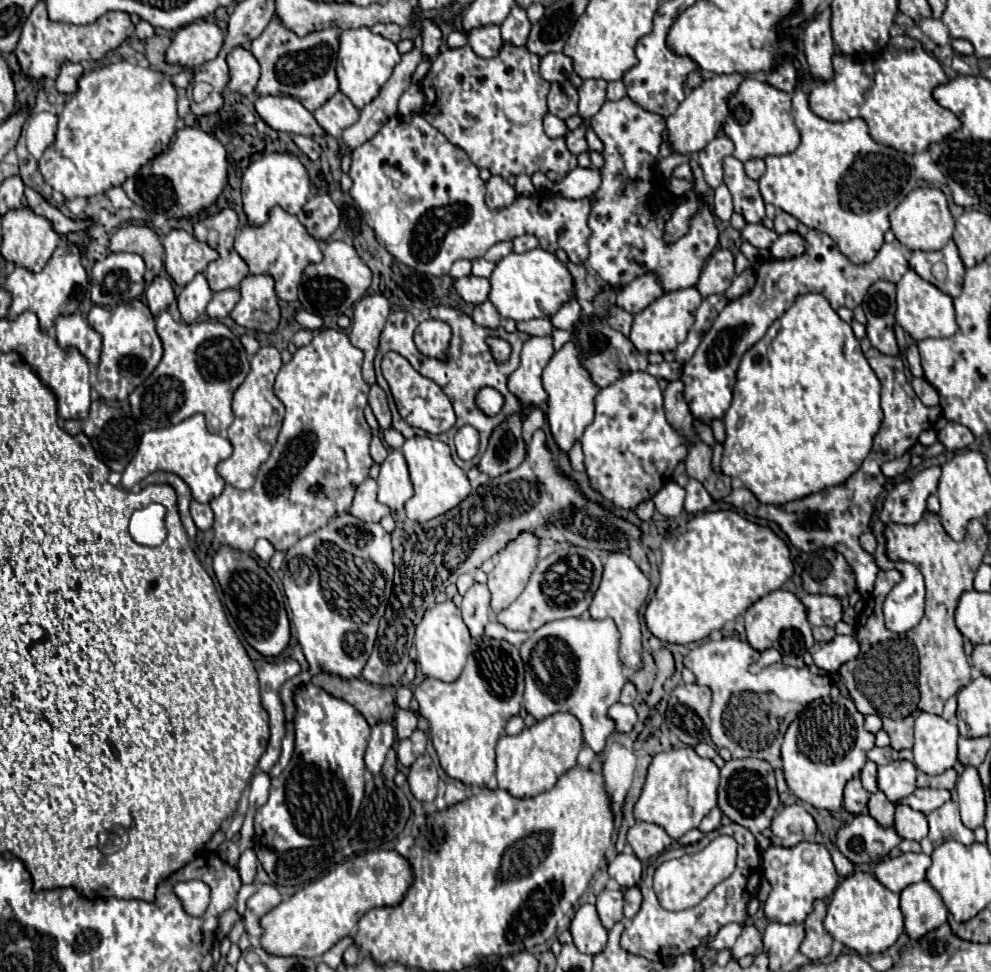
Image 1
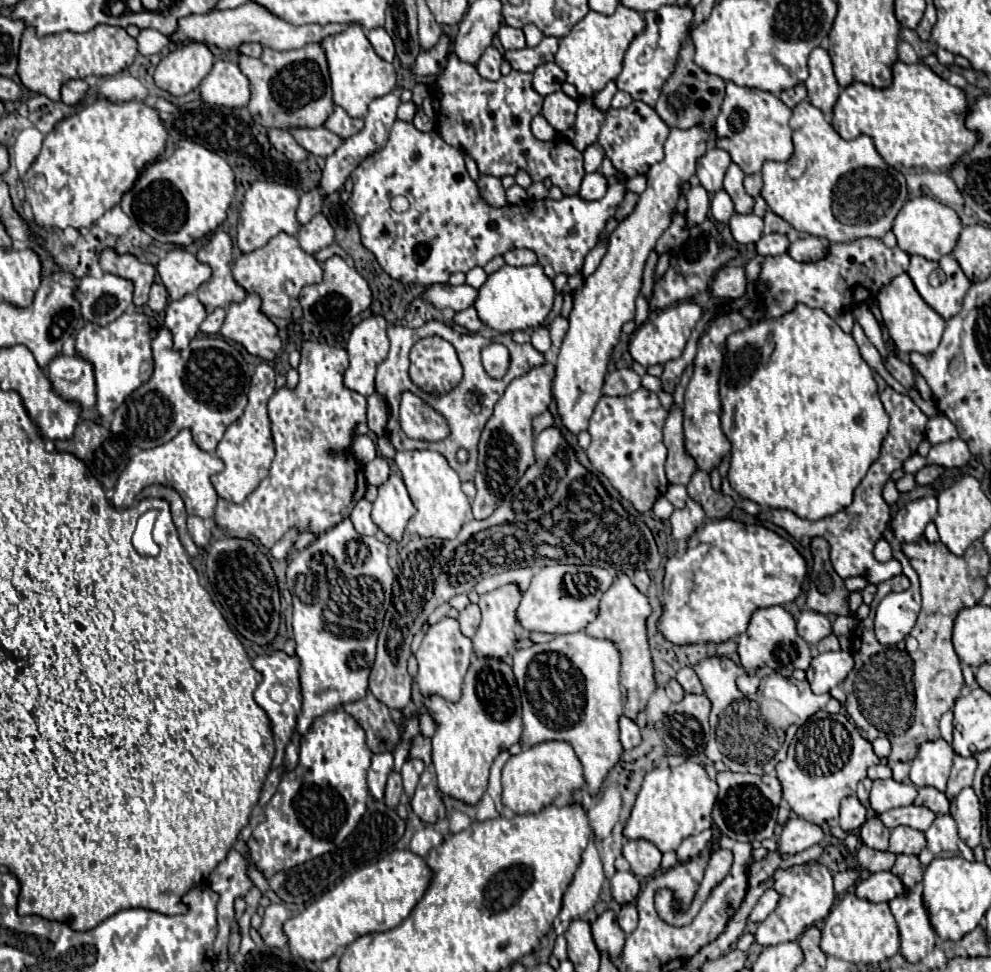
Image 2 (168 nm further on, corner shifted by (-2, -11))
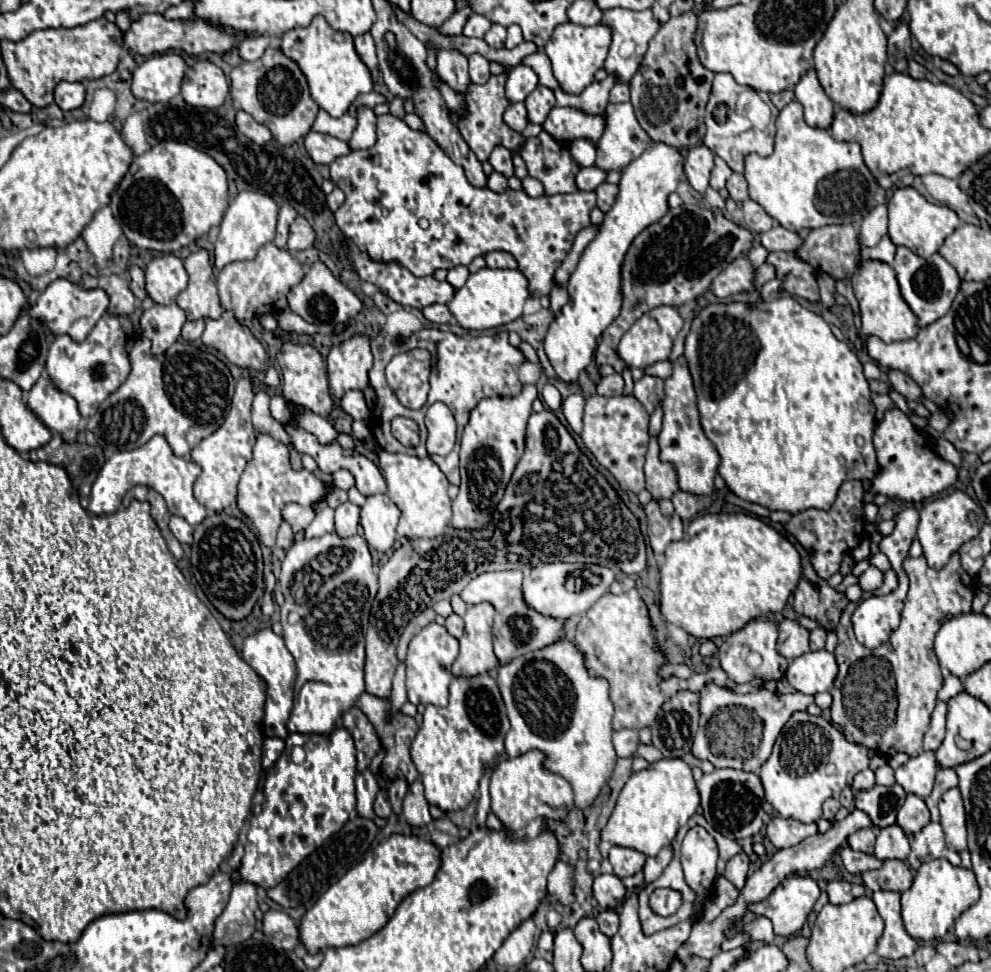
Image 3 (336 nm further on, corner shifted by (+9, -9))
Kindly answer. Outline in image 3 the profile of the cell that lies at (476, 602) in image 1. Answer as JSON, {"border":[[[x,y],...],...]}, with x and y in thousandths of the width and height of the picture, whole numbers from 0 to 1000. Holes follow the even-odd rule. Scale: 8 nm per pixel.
{"border":[[[455,631],[453,635],[451,635],[451,639],[449,639],[449,645],[451,645],[451,649],[457,653],[457,655],[465,655],[467,653],[467,647],[469,647],[469,639],[467,639],[467,635],[465,633],[461,633],[461,631]]]}

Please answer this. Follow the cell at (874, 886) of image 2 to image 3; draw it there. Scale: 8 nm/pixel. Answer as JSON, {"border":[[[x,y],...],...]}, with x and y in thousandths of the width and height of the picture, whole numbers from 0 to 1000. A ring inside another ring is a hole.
{"border":[[[839,906],[839,908],[835,908],[835,919],[837,919],[837,927],[841,931],[857,929],[857,927],[873,921],[873,910],[865,910],[865,908],[857,908],[857,906]]]}

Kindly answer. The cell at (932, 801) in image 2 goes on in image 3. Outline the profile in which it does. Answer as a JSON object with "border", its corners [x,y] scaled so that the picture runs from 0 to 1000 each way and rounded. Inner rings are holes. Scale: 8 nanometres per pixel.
{"border":[[[917,816],[911,830],[905,836],[905,849],[913,857],[925,857],[931,849],[937,847],[937,832],[927,818]]]}

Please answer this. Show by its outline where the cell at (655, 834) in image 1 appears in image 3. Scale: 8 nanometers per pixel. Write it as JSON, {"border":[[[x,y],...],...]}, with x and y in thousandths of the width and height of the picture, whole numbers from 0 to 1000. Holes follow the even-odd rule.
{"border":[[[617,871],[615,876],[615,886],[619,890],[619,898],[625,902],[625,904],[631,904],[635,900],[641,900],[643,896],[649,894],[651,890],[651,880],[641,876],[641,873],[635,873],[635,871]]]}

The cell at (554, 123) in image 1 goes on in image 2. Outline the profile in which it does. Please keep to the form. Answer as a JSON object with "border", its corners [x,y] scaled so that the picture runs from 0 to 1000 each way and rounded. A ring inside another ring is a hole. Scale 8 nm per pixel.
{"border":[[[541,118],[541,120],[537,122],[535,133],[537,133],[537,137],[539,137],[543,143],[547,143],[547,145],[559,143],[559,133],[555,131],[555,127],[553,127],[547,118]]]}

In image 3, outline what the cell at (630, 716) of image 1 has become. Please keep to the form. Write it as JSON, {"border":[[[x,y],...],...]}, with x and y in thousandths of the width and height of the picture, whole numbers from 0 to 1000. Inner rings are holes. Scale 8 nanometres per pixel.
{"border":[[[625,750],[619,754],[619,766],[625,779],[637,779],[643,773],[645,756],[639,750]]]}

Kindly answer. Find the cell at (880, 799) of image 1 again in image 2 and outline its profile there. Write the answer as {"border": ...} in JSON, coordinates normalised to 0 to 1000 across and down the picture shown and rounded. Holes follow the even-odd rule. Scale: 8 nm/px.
{"border":[[[878,841],[870,851],[868,851],[868,861],[874,871],[880,871],[884,876],[894,876],[896,873],[896,861],[898,855],[884,843]]]}

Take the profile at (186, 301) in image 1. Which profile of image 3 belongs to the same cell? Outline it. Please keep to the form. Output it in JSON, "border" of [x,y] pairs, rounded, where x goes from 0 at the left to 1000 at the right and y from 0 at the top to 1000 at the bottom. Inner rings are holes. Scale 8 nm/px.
{"border":[[[179,312],[154,314],[142,324],[142,341],[154,351],[154,365],[166,363],[183,345],[183,336],[189,330],[187,320]]]}

